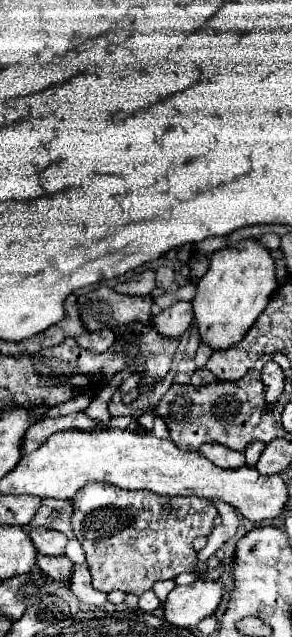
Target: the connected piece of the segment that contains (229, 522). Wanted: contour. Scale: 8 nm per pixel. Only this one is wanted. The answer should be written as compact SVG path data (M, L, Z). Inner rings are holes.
M214 502L218 512L220 512L220 524L212 530L212 534L208 536L208 544L198 552L198 564L196 564L196 574L198 576L204 576L208 572L208 558L220 548L224 546L226 540L230 540L238 526L240 526L240 520L238 520L238 514L236 510L232 510L228 504L222 504L222 502Z

